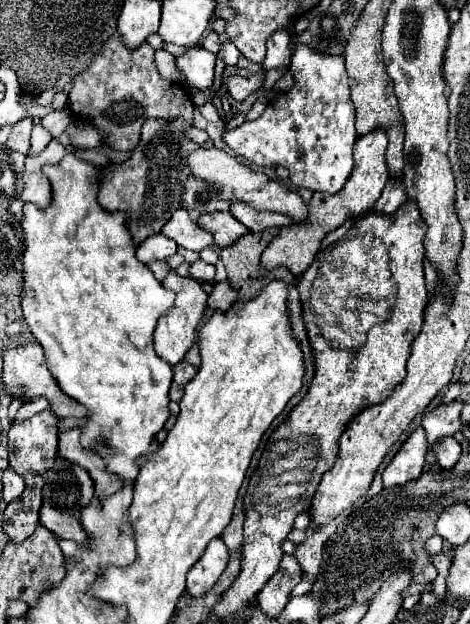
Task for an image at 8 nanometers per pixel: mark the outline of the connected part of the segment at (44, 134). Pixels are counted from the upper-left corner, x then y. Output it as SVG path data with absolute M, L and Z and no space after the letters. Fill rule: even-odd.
M37 124L37 126L33 126L33 132L31 132L31 154L39 154L49 142L51 142L51 134L49 134L49 130L47 128L43 128L41 124Z

